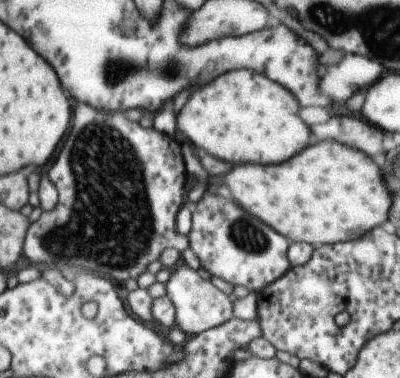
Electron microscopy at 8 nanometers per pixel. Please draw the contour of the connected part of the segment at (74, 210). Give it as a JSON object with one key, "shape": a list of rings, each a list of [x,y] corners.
{"shape":[[[84,102],[77,104],[76,116],[72,116],[72,132],[68,134],[68,140],[66,140],[58,160],[54,162],[54,166],[48,172],[48,177],[56,184],[60,192],[60,202],[58,202],[58,207],[53,212],[42,213],[42,216],[32,223],[29,228],[23,254],[33,264],[34,262],[54,264],[60,268],[68,265],[81,267],[88,271],[109,276],[121,288],[128,278],[137,280],[143,273],[146,273],[148,264],[154,262],[154,260],[159,260],[165,249],[174,248],[182,252],[189,248],[187,238],[178,236],[174,232],[174,216],[178,216],[178,208],[183,207],[182,194],[184,194],[184,190],[182,188],[184,188],[184,180],[186,180],[186,170],[184,170],[184,160],[182,160],[182,154],[180,154],[180,146],[174,138],[170,138],[166,133],[162,134],[158,129],[152,127],[144,128],[142,124],[139,124],[136,116],[133,120],[130,120],[128,114],[122,110],[106,111],[92,108],[92,105],[88,106]]]}

